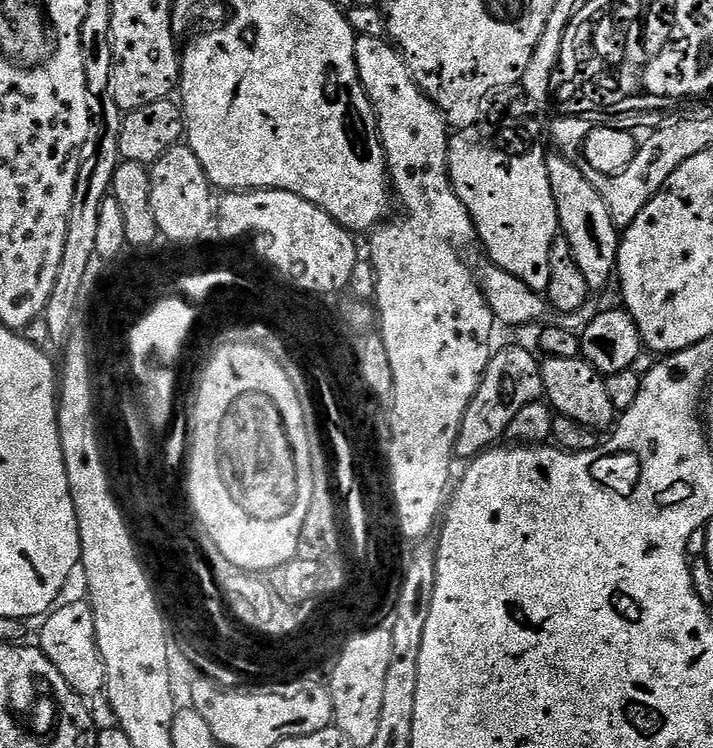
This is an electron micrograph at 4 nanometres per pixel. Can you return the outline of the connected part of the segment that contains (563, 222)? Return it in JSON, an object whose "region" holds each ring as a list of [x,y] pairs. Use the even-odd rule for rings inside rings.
{"region":[[[552,150],[546,156],[546,170],[550,174],[550,190],[554,190],[554,202],[558,206],[558,222],[563,239],[568,241],[574,262],[578,262],[578,270],[582,270],[582,278],[586,278],[589,289],[601,290],[616,276],[621,233],[602,195],[598,194],[590,178],[586,178],[586,174],[574,166],[574,162]]]}

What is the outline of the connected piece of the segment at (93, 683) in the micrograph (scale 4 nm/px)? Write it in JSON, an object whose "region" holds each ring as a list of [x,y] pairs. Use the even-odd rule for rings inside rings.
{"region":[[[84,598],[63,604],[53,607],[52,611],[43,617],[44,625],[40,628],[38,647],[46,654],[46,658],[50,658],[50,662],[54,662],[58,674],[62,674],[62,678],[66,678],[71,688],[90,705],[93,725],[97,729],[117,727],[116,715],[112,713],[112,707],[108,705],[105,695],[104,663],[96,641],[92,606]]]}

